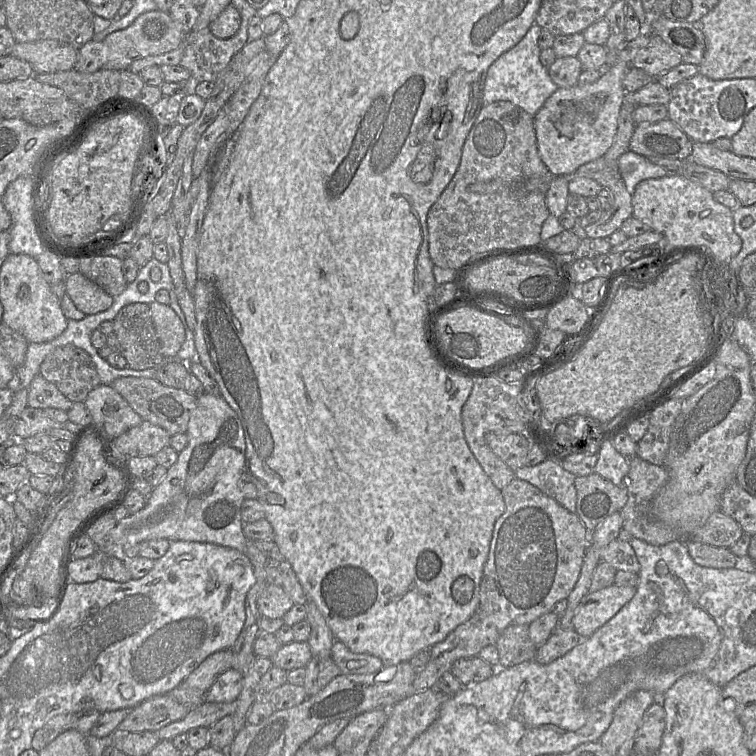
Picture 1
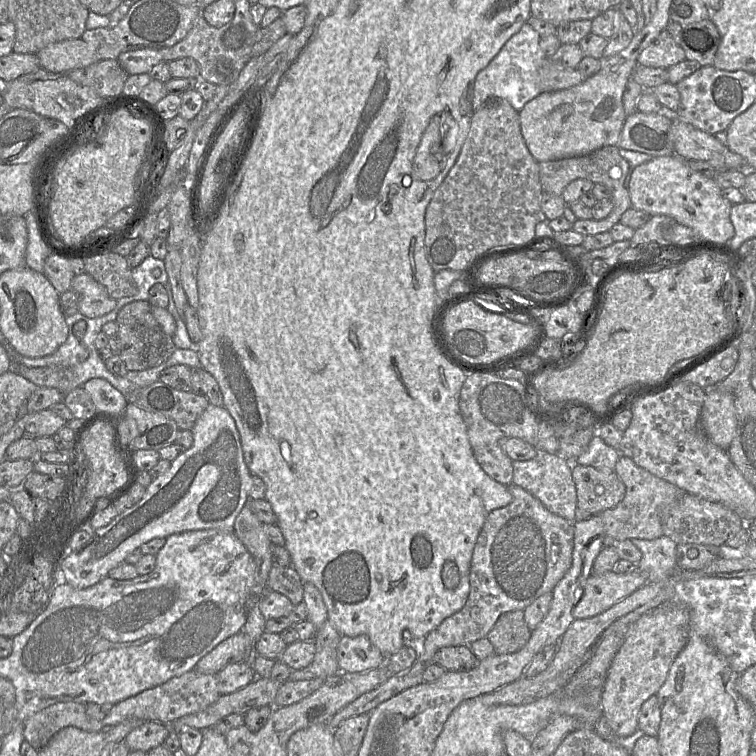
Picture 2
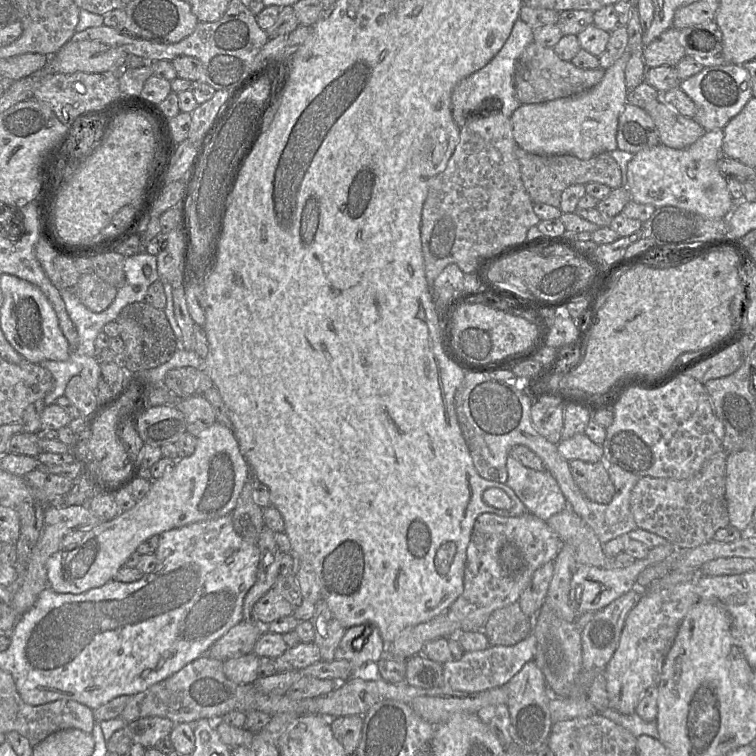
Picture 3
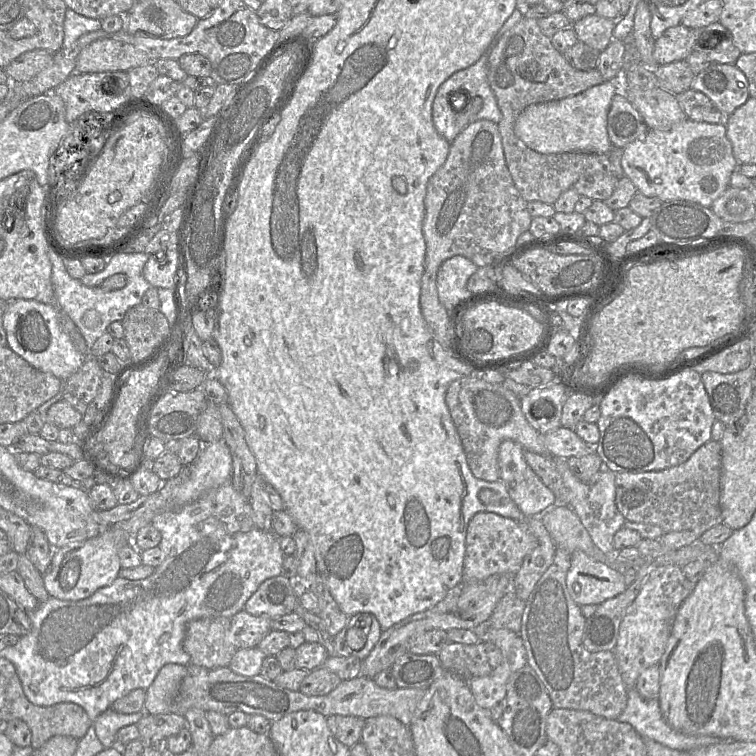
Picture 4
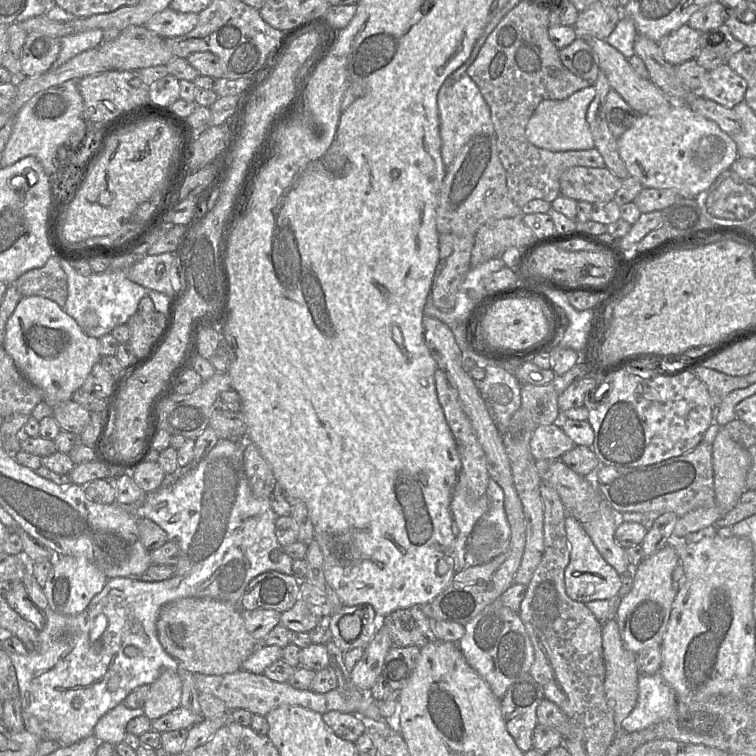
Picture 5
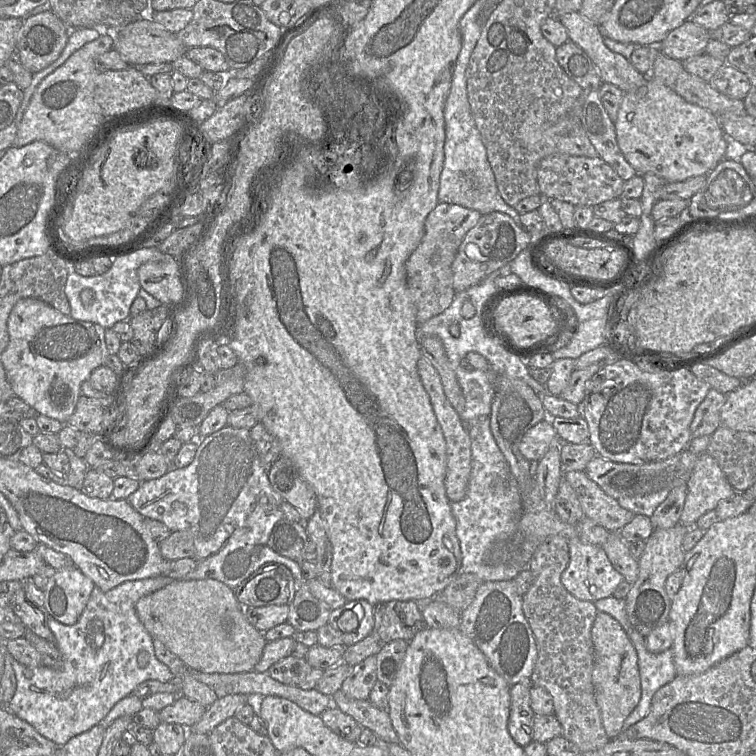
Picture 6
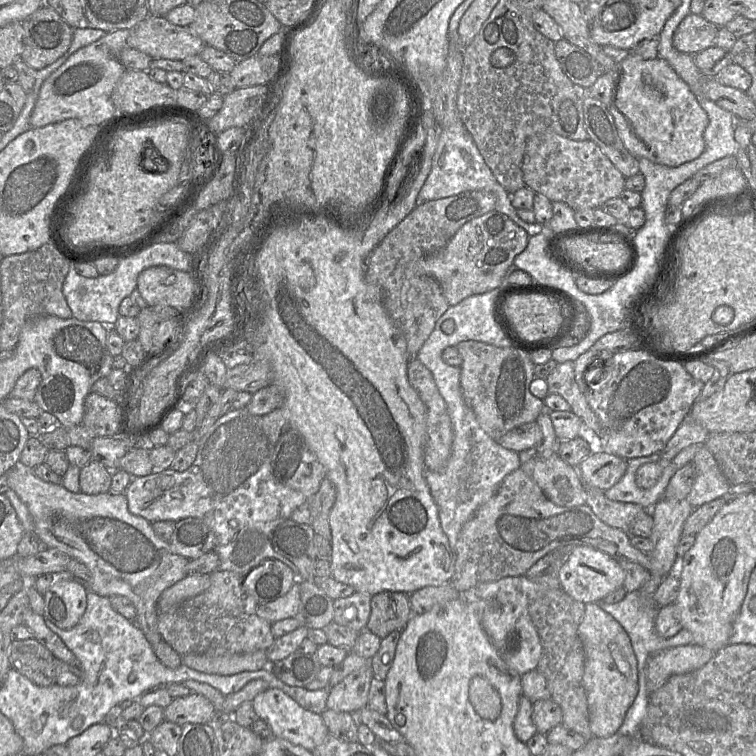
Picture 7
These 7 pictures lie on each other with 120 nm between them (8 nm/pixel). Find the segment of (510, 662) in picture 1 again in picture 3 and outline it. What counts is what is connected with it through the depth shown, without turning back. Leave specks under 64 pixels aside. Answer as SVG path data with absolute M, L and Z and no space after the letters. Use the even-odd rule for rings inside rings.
M516 602L495 610L482 631L490 645L512 646L532 632L532 618L527 616Z

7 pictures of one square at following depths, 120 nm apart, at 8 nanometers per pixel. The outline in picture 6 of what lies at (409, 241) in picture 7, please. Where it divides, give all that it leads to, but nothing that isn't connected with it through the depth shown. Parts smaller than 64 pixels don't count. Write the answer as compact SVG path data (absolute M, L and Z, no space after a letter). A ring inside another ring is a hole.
M439 202L427 216L424 236L405 264L407 285L417 307L418 325L441 314L451 305L456 295L452 264L465 235L477 224L481 215L475 209Z

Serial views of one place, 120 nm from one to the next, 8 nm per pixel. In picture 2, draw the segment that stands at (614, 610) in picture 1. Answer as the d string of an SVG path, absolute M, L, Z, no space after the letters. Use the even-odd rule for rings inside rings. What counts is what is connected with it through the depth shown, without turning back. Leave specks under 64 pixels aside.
M614 570L601 575L592 573L573 608L573 617L585 619L599 615L646 583L646 576L641 571L632 574L618 574Z

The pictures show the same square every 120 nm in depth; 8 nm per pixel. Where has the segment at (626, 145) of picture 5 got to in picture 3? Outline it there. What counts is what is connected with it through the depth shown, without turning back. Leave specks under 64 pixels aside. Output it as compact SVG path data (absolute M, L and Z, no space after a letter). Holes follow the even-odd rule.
M723 129L706 131L696 142L683 149L659 144L634 154L627 165L627 188L630 198L639 204L651 204L656 208L675 206L695 212L706 218L727 218L733 211L733 198L727 189L728 179L720 173L717 162L725 156L722 151Z

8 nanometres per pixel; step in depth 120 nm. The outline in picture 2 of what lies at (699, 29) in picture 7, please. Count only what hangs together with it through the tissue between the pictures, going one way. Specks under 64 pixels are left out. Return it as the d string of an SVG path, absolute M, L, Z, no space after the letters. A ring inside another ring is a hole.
M664 29L650 44L642 50L637 58L640 66L652 68L669 68L685 60L683 49Z

